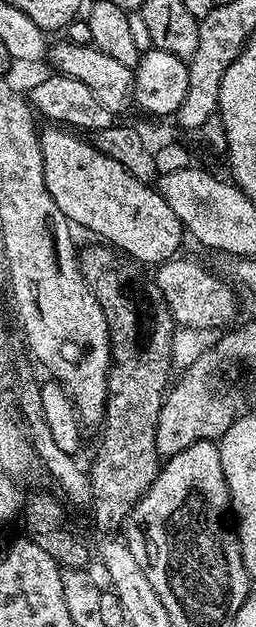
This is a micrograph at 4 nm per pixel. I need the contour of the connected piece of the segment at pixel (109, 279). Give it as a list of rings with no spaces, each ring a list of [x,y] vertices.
[[[93,242],[78,252],[78,265],[86,275],[94,297],[106,315],[112,337],[112,363],[106,373],[106,416],[100,425],[102,437],[98,440],[98,453],[94,456],[94,465],[89,465],[90,503],[94,508],[94,520],[106,531],[114,532],[126,523],[126,516],[140,502],[140,498],[150,489],[158,476],[160,457],[156,450],[156,422],[166,399],[168,385],[171,383],[170,355],[174,352],[174,315],[168,310],[164,294],[160,294],[158,285],[129,256],[107,246],[102,242]]]

